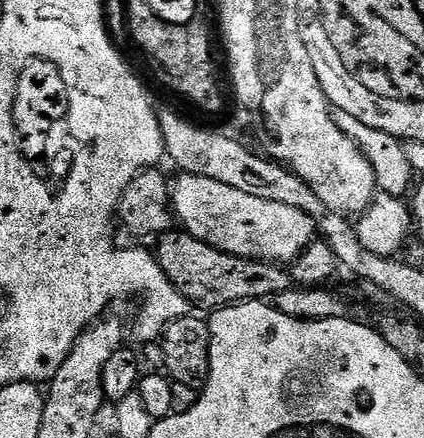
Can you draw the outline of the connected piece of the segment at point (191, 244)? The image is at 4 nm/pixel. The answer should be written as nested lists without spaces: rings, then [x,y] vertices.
[[[175,230],[162,233],[156,239],[159,241],[153,247],[153,255],[165,278],[196,309],[218,310],[244,302],[263,302],[292,287],[292,273],[286,267],[272,264],[270,260],[234,256],[189,235],[184,235],[183,244],[179,244],[178,235]]]

